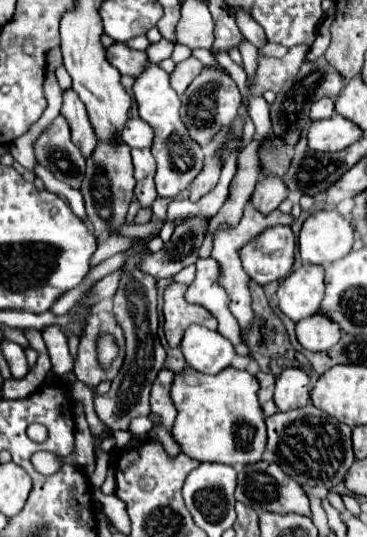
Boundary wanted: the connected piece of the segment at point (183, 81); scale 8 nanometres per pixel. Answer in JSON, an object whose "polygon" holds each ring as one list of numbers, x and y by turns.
{"polygon":[[189,57,175,67,175,71,170,74,170,85,177,91,177,95,181,95,189,87,189,83,199,75,199,71,203,71,203,63,199,63,195,57]]}

